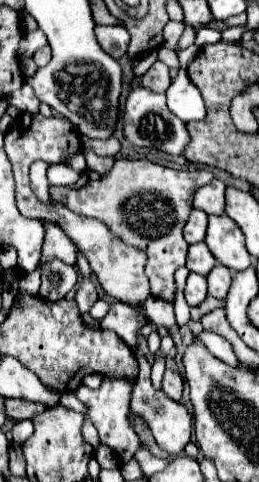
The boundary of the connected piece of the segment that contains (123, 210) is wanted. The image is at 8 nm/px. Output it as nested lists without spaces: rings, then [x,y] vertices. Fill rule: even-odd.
[[[117,159],[107,175],[97,179],[89,179],[85,175],[75,185],[49,187],[49,193],[61,203],[67,203],[71,211],[103,221],[125,243],[137,249],[145,249],[149,257],[145,275],[151,283],[151,295],[163,301],[173,301],[173,273],[185,265],[189,249],[183,239],[183,225],[191,213],[195,191],[207,185],[211,179],[213,173],[205,169],[177,171],[147,159]]]

